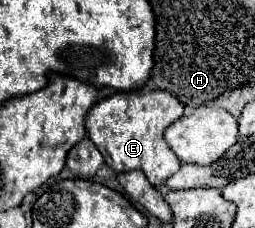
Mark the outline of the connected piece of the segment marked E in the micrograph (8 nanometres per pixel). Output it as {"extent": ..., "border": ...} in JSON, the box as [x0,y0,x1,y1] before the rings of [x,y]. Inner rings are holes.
{"extent":[87,85,183,187],"border":[[[143,85],[133,91],[119,91],[111,97],[97,101],[87,113],[89,139],[95,143],[105,163],[115,173],[141,169],[151,185],[159,187],[165,179],[179,171],[181,161],[167,147],[163,131],[183,115],[183,105],[171,93],[163,93],[151,85]]]}

